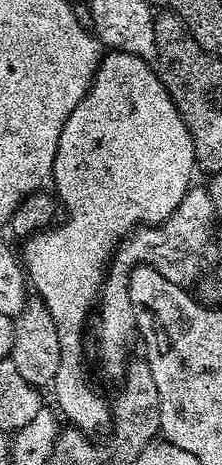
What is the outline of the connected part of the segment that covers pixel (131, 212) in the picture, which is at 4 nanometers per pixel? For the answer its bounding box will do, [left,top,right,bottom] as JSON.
[22,50,186,436]

